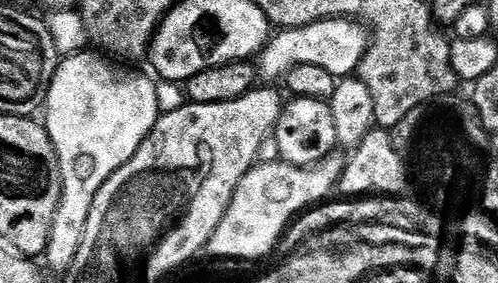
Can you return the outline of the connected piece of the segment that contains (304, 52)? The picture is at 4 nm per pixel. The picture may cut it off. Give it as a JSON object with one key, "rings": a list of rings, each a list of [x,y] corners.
{"rings":[[[323,18],[321,22],[313,22],[301,30],[278,32],[266,43],[265,50],[257,59],[257,73],[264,79],[285,79],[294,66],[316,65],[332,75],[335,79],[344,79],[353,75],[366,57],[366,50],[370,47],[371,39],[363,23],[349,18]]]}

